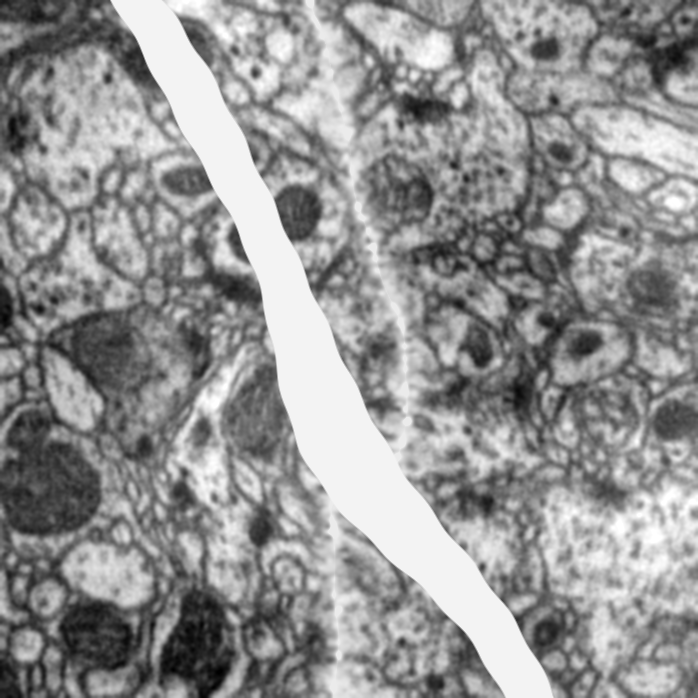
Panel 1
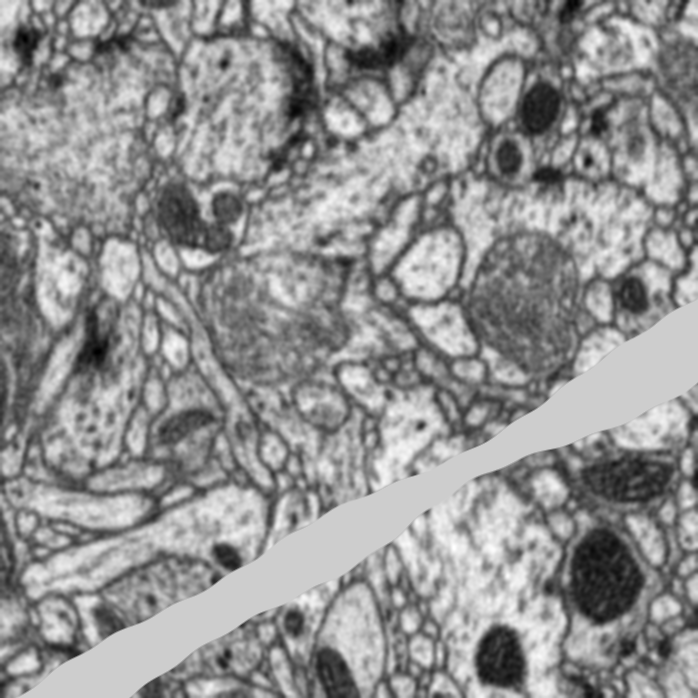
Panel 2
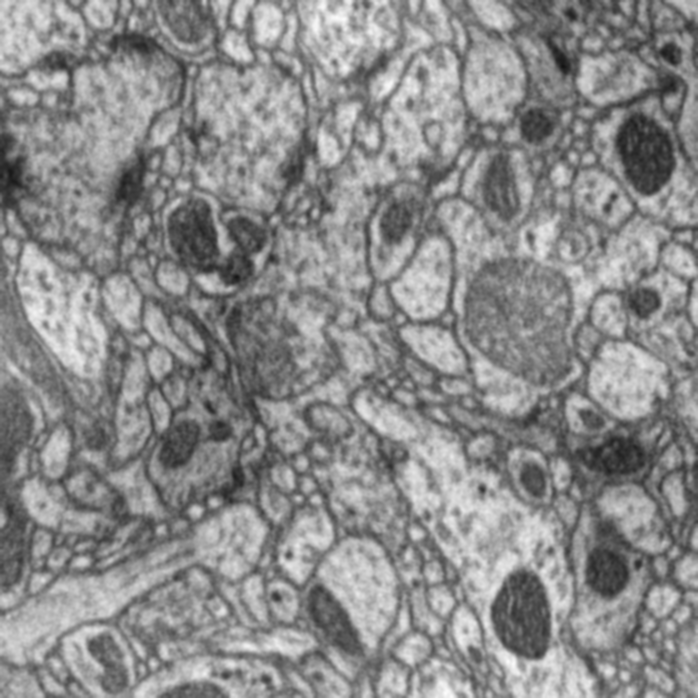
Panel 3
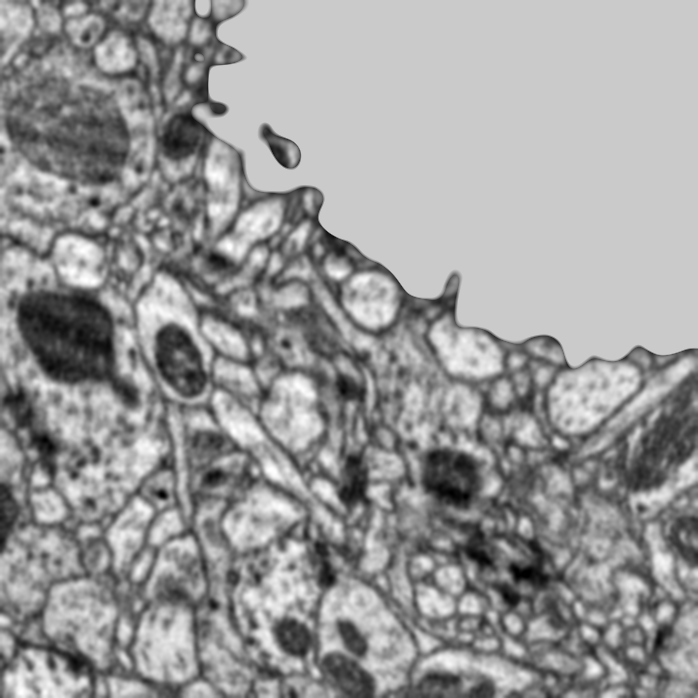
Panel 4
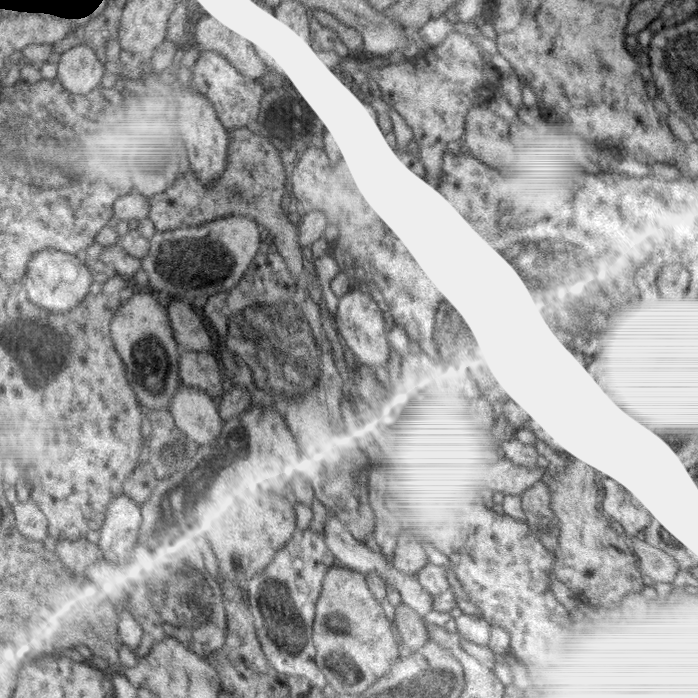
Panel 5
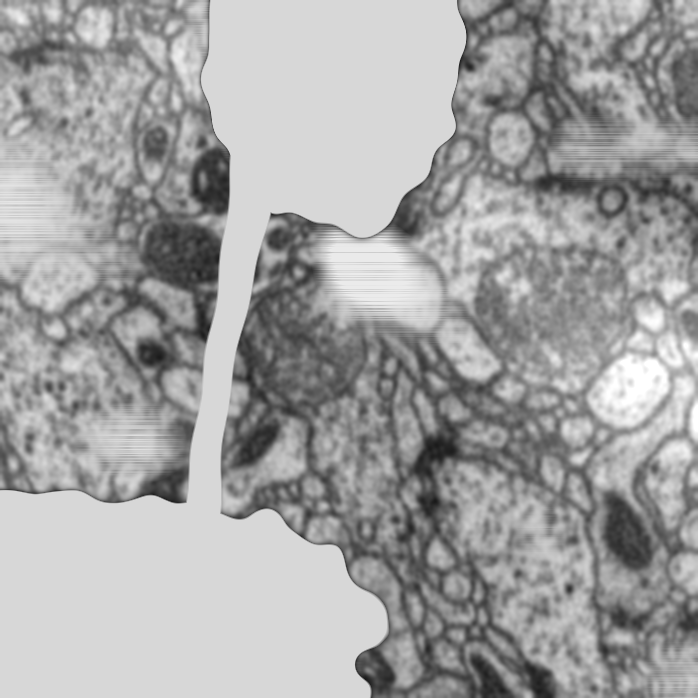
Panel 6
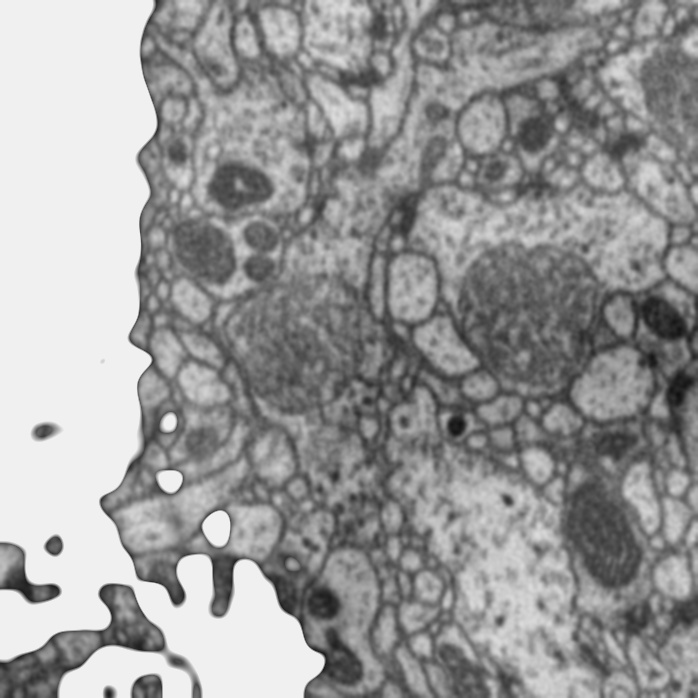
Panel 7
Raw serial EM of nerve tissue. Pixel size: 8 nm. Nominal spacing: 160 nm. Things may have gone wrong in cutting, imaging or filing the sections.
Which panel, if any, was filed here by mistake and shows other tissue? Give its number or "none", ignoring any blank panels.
1

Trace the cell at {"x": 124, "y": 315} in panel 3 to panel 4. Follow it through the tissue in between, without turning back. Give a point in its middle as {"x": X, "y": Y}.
{"x": 80, "y": 262}

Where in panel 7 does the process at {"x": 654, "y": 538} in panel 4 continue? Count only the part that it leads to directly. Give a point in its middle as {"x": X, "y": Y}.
{"x": 671, "y": 578}

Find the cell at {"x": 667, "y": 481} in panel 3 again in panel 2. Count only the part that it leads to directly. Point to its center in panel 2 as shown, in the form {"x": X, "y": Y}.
{"x": 689, "y": 523}

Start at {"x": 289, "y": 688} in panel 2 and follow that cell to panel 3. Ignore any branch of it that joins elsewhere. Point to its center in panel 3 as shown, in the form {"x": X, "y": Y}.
{"x": 251, "y": 588}

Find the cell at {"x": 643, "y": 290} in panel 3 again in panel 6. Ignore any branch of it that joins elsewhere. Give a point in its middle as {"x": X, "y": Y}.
{"x": 696, "y": 322}

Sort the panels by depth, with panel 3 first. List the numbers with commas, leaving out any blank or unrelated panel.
3, 2, 7, 6, 5, 4

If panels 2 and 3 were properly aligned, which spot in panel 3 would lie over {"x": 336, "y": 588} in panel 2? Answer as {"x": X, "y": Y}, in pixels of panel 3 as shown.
{"x": 330, "y": 542}

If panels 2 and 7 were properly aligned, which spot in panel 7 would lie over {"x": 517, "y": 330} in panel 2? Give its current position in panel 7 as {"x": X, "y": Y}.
{"x": 514, "y": 343}

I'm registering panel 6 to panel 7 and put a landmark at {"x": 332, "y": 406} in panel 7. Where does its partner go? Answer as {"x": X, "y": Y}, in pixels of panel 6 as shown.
{"x": 338, "y": 407}

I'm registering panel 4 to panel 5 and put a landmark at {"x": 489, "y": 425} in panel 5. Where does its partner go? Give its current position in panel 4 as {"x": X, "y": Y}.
{"x": 501, "y": 402}

